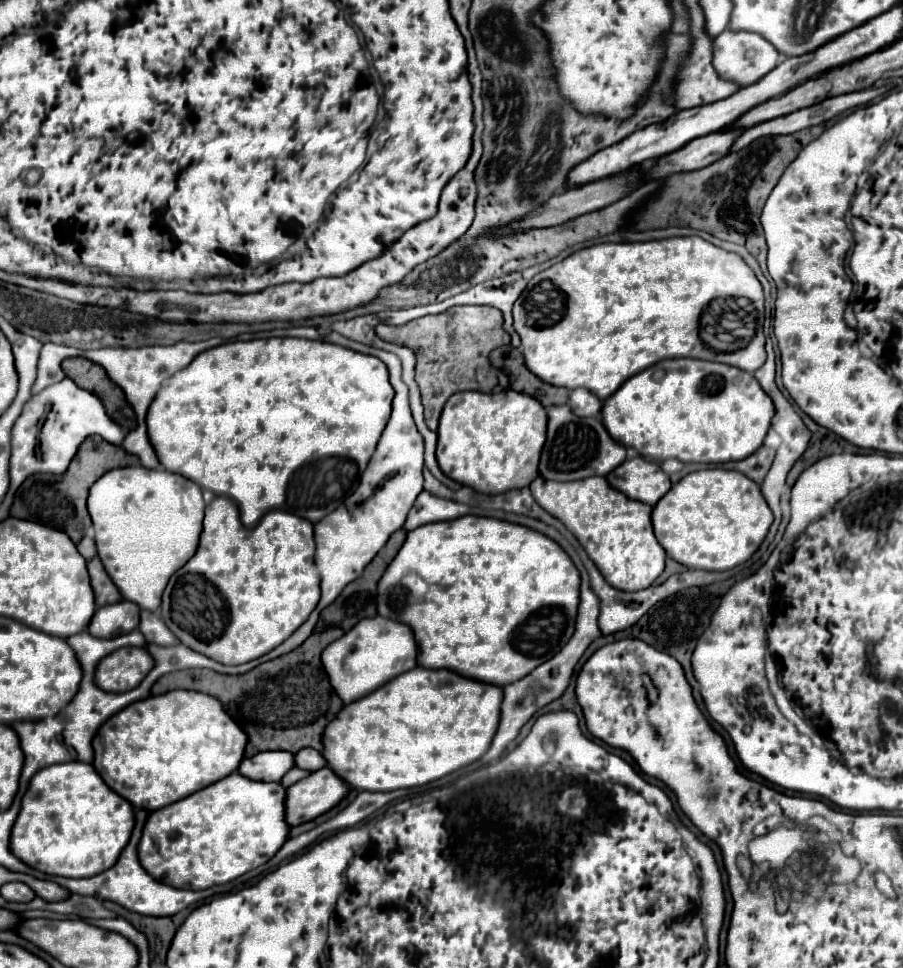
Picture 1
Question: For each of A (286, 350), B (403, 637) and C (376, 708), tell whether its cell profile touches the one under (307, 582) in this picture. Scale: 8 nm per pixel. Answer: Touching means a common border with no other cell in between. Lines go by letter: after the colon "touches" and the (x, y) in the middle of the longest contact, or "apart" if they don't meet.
A: touches (264, 515)
B: apart
C: apart

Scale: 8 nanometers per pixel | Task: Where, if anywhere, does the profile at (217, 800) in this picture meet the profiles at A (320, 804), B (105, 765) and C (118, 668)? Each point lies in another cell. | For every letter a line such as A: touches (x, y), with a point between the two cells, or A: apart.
A: touches (283, 809)
B: touches (193, 792)
C: apart

